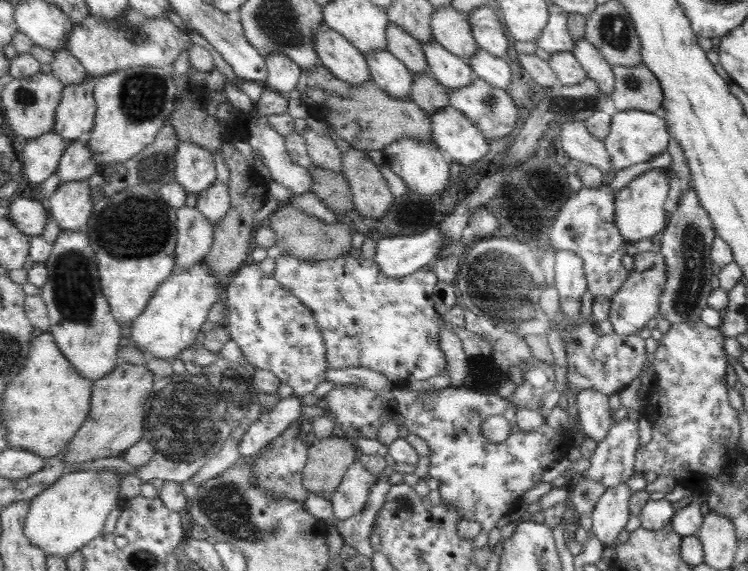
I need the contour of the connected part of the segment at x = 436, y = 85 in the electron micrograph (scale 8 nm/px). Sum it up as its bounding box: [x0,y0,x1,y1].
[410,73,450,115]

